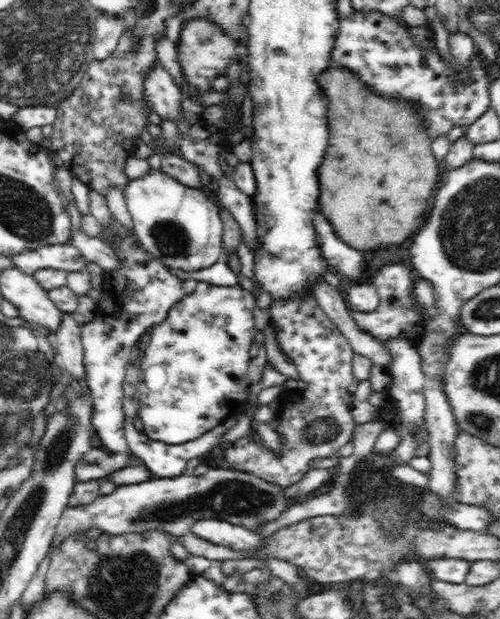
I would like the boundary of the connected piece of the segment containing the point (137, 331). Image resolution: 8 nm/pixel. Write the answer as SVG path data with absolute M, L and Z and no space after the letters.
M112 217L112 227L102 229L99 237L110 245L121 264L120 270L104 271L101 301L93 320L81 325L84 368L86 368L85 387L92 395L92 425L96 442L108 453L130 453L124 436L123 383L128 369L132 348L144 333L166 319L170 309L184 299L183 283L172 275L171 270L150 252L132 239L124 226Z

